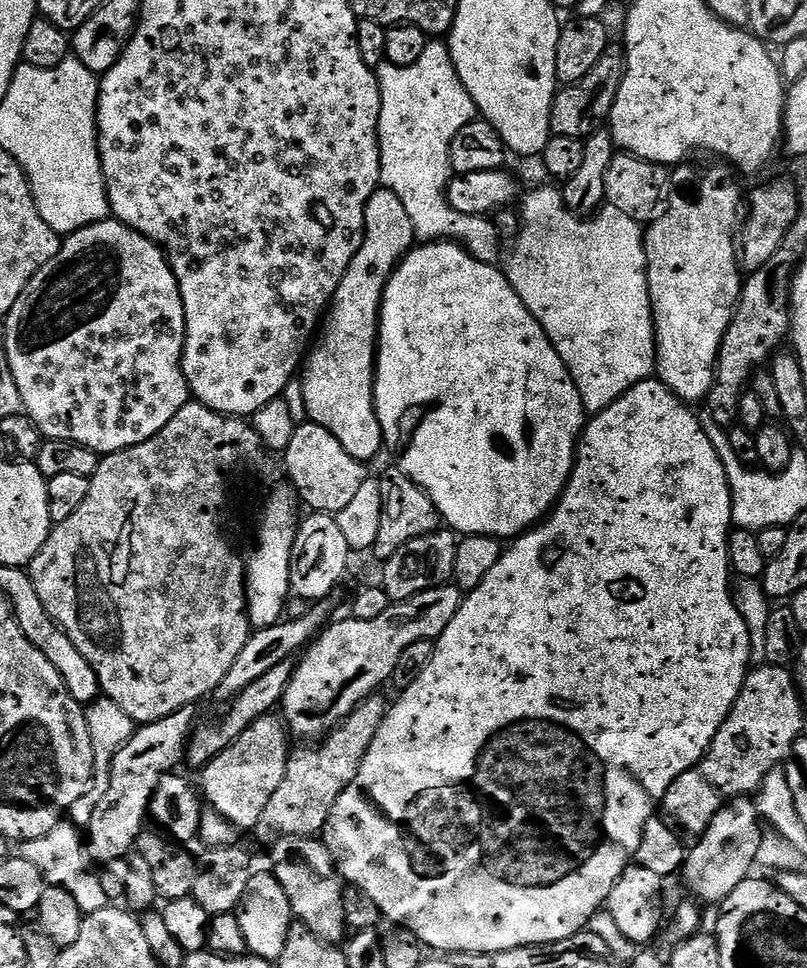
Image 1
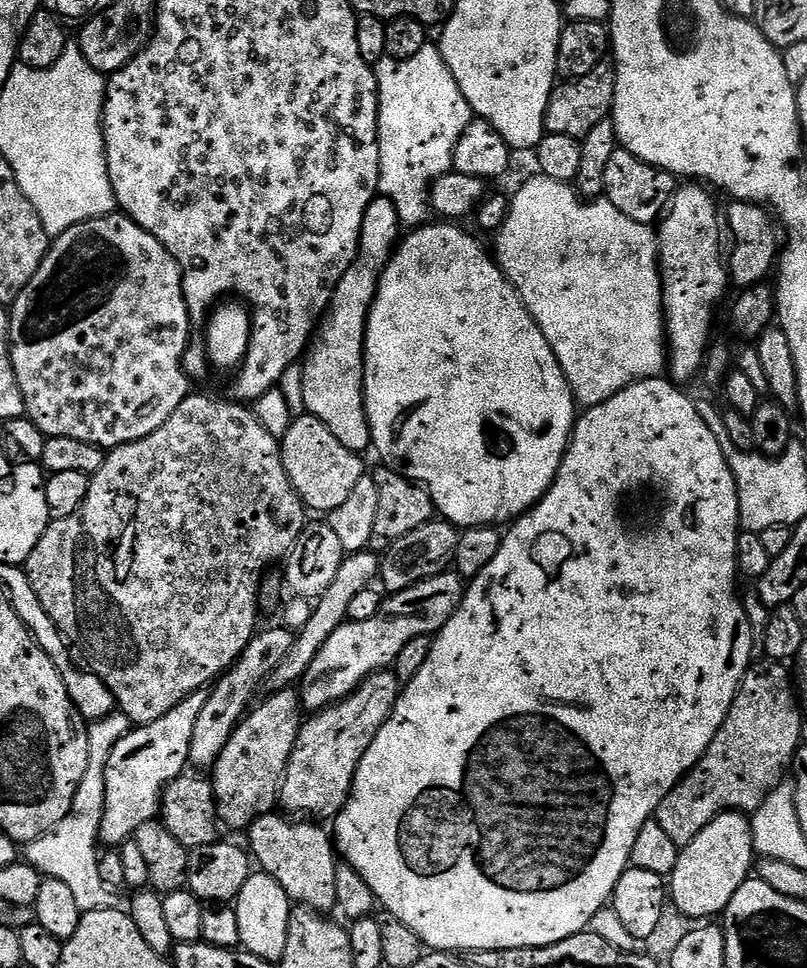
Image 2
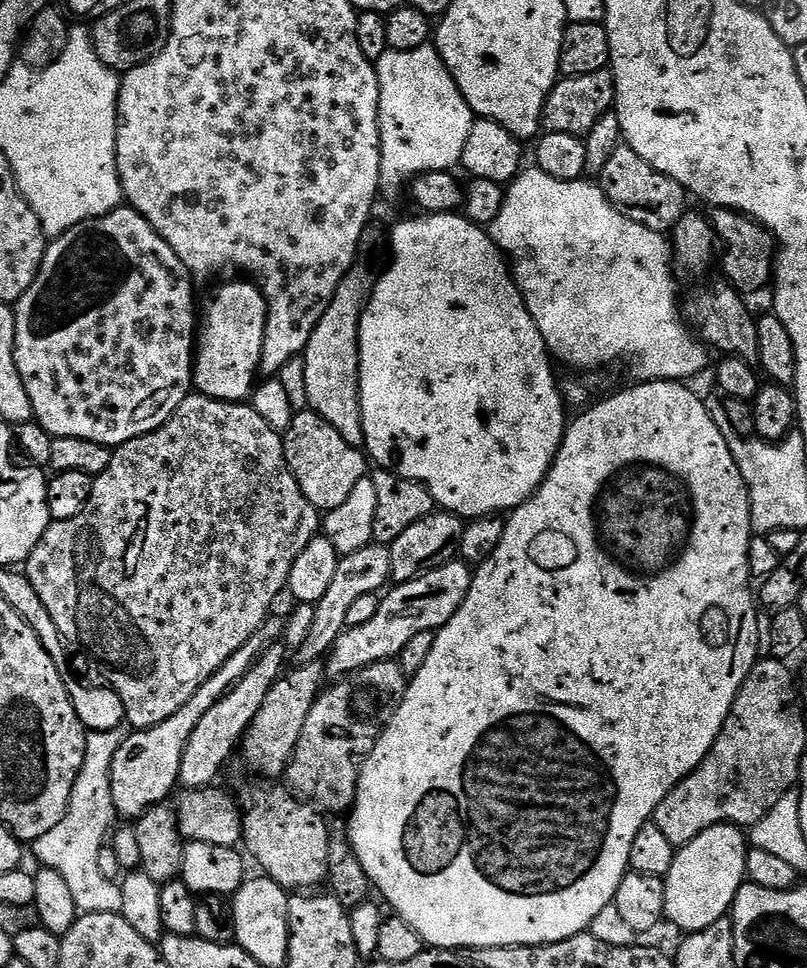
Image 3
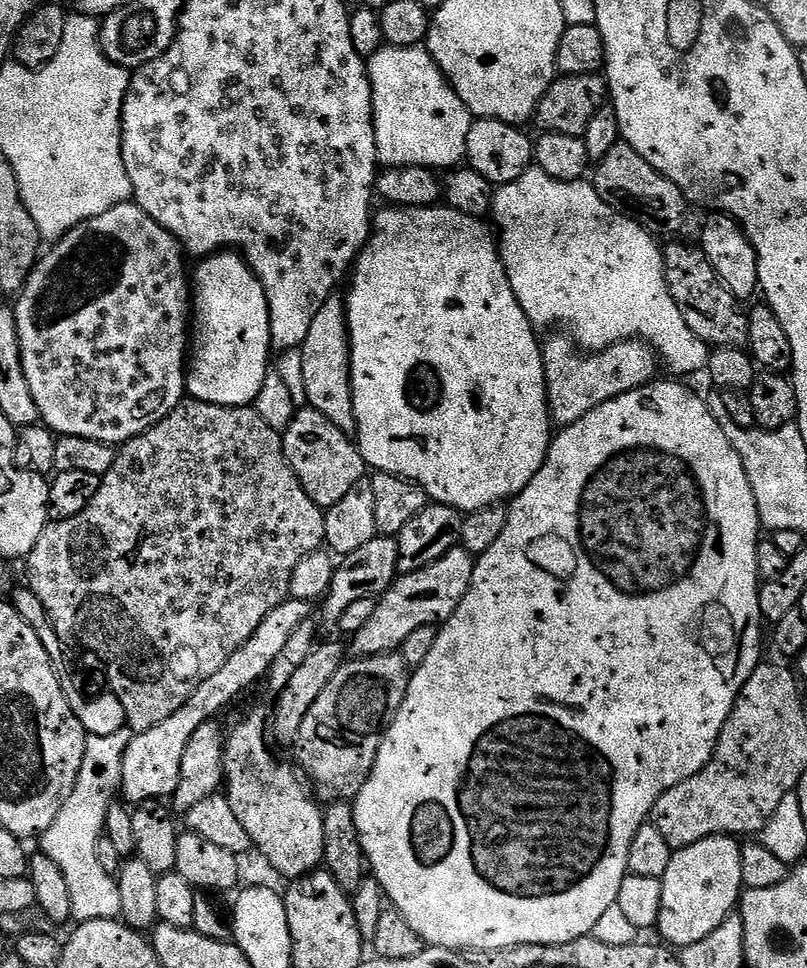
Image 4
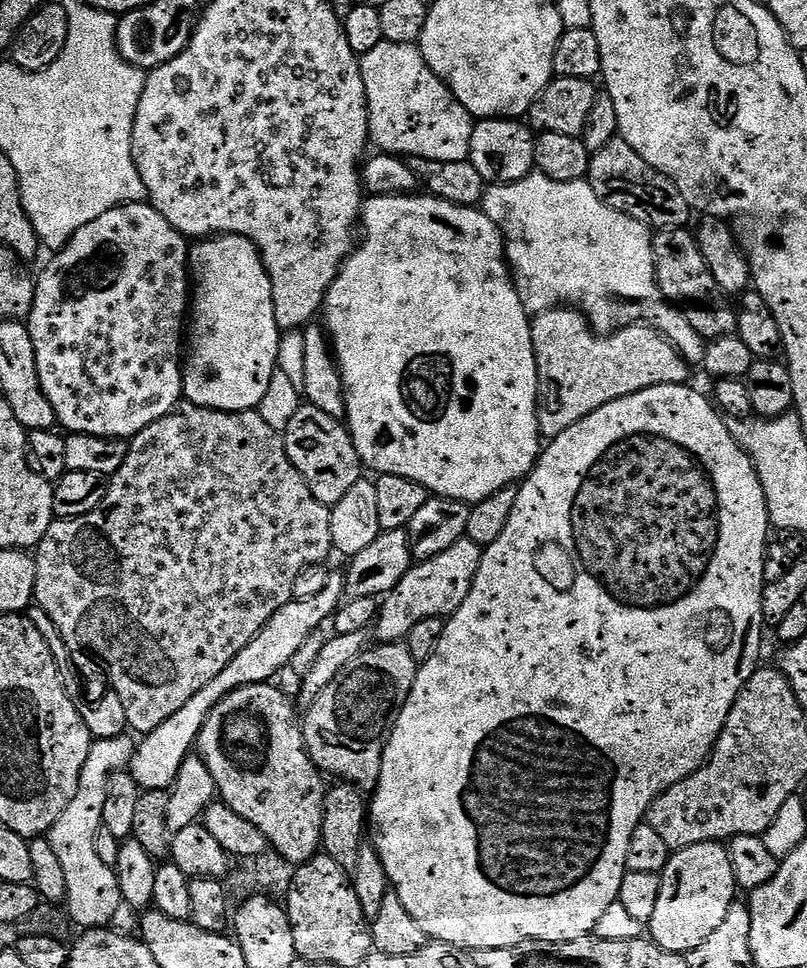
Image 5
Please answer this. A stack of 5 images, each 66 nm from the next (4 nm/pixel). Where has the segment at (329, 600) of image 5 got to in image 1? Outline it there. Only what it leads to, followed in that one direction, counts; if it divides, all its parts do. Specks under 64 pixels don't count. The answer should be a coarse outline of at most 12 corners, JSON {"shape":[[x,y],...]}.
{"shape":[[195,707],[139,725],[86,826],[97,865],[125,859],[158,782],[185,759]]}

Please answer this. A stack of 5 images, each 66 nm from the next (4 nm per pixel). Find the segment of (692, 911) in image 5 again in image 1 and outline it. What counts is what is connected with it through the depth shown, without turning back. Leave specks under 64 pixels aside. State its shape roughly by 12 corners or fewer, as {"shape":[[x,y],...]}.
{"shape":[[755,799],[714,814],[682,877],[716,906],[753,875],[763,833]]}

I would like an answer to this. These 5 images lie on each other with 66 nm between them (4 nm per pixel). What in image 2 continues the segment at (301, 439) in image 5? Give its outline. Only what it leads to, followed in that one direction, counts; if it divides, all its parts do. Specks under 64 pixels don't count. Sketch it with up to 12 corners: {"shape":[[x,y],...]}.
{"shape":[[307,414],[280,453],[305,508],[338,510],[365,457]]}

